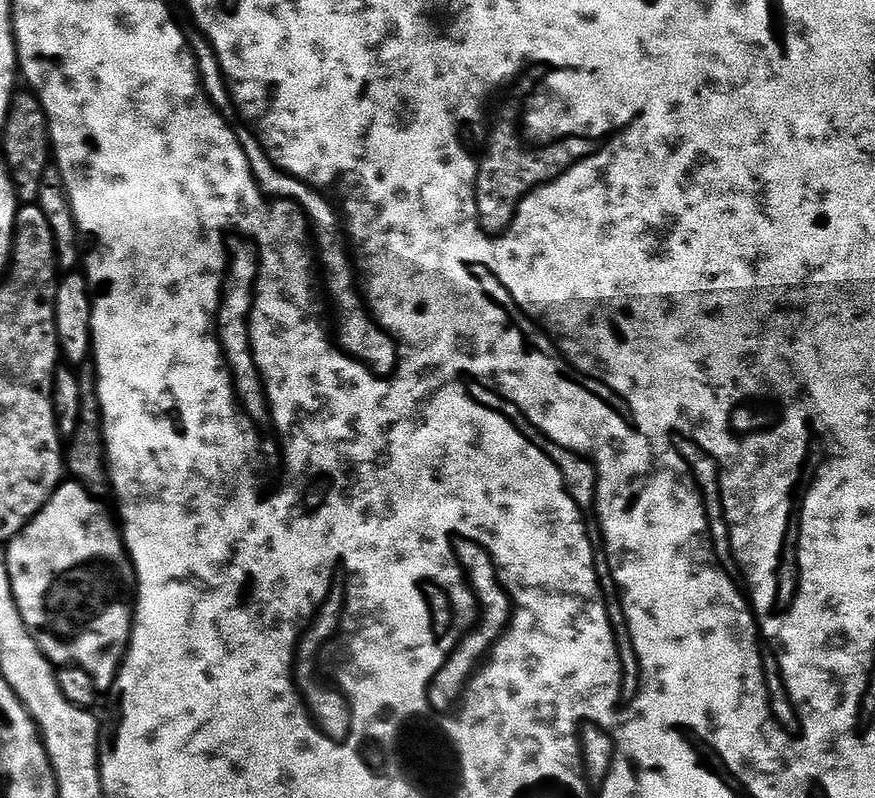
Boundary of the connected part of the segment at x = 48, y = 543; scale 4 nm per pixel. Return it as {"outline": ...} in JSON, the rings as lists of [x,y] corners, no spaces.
{"outline":[[[75,482],[61,483],[56,493],[42,506],[42,510],[29,522],[14,539],[7,541],[8,569],[10,570],[10,586],[14,590],[14,598],[18,602],[18,610],[26,622],[26,626],[32,632],[33,638],[41,646],[46,646],[46,655],[53,665],[75,666],[86,670],[90,678],[94,678],[94,686],[97,693],[108,694],[112,691],[112,683],[120,673],[120,663],[124,661],[124,654],[128,651],[128,640],[132,637],[132,613],[134,611],[134,573],[132,562],[128,559],[128,550],[124,547],[124,538],[113,513],[103,508],[97,497]]]}

